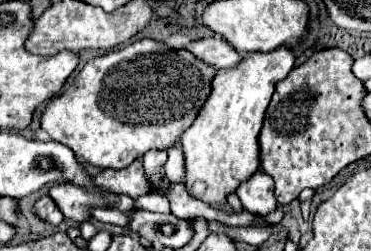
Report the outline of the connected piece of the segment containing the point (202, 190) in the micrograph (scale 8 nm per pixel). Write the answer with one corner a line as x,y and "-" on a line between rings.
283,45
269,53
259,53
259,51
249,53
233,69
221,69
215,73
215,77
211,81
211,95
203,103
193,125
181,135
181,145
183,145
183,153
185,153
185,171
187,171
185,187
193,197
197,197
213,207
223,205
227,201
227,195
233,193
239,187
239,183
247,181
259,169
257,135
261,131
265,109
271,101
275,85
279,81
283,81
293,67
295,67
295,53
291,51
289,45

